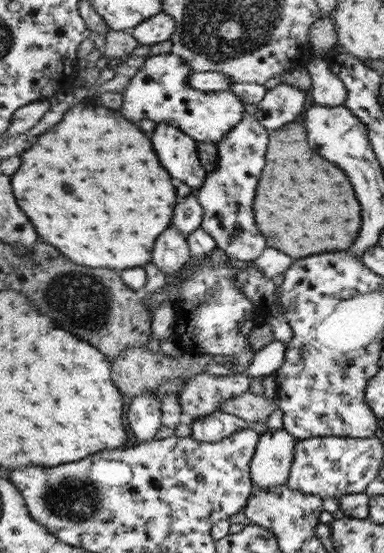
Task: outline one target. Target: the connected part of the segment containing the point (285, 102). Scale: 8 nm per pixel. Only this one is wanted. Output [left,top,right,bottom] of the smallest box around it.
[254,83,305,132]

